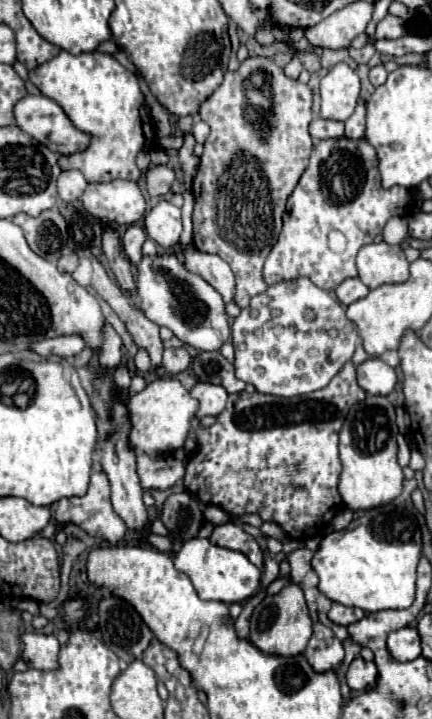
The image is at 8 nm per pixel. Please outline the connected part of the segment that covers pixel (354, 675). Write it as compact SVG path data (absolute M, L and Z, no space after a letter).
M357 656L351 662L345 678L347 678L347 686L351 690L357 690L357 692L367 690L377 678L377 666L375 666L375 662L367 662L361 656Z

